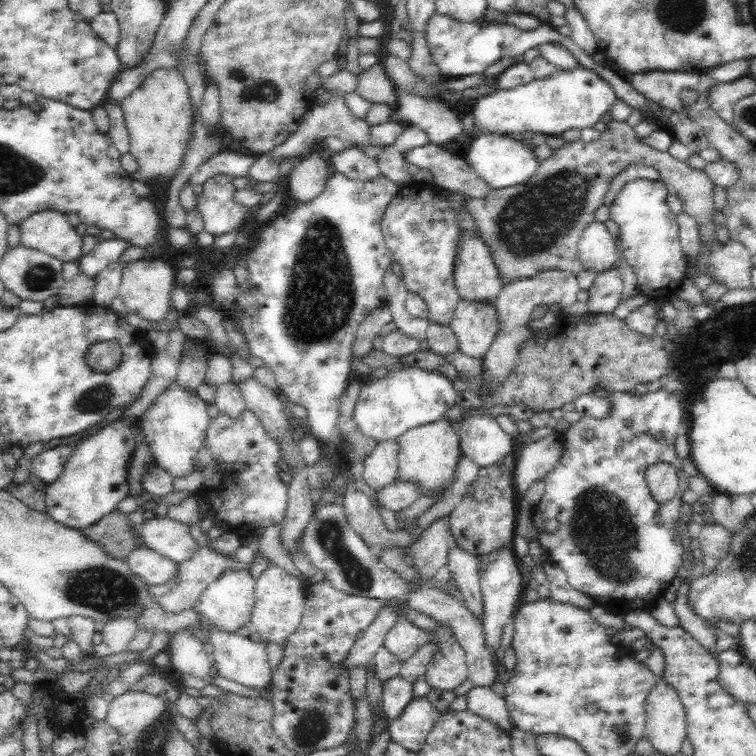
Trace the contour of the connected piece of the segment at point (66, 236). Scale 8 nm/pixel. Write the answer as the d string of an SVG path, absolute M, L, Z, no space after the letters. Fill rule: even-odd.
M46 209L24 217L17 226L19 244L30 250L45 252L62 262L77 262L82 254L82 235L66 215L59 210Z

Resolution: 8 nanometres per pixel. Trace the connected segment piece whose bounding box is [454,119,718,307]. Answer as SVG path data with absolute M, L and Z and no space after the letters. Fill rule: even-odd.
M611 119L606 128L600 133L598 140L586 143L581 139L573 140L553 150L553 154L538 165L536 174L524 184L491 189L481 199L466 198L468 214L474 218L480 237L461 234L458 258L454 266L454 282L461 300L479 302L495 307L502 284L512 284L524 278L534 278L540 272L561 270L578 276L585 270L578 254L578 242L584 227L594 220L594 214L600 206L605 204L606 192L612 179L630 163L644 163L659 170L659 178L667 188L667 194L676 194L681 202L681 212L690 215L697 224L698 238L701 248L712 246L716 242L718 225L714 222L715 206L713 203L714 183L702 170L694 170L687 162L680 162L672 158L668 151L661 152L636 143L637 136L634 129L626 122Z

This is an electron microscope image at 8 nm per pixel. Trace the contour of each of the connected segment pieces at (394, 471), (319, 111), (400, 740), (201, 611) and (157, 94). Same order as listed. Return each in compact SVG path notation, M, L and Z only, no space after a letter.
M378 442L375 450L363 460L364 471L360 478L372 490L380 490L398 482L398 454L397 442Z
M331 91L331 99L325 105L313 104L308 108L308 112L302 116L297 130L294 131L280 145L272 150L272 157L279 162L282 157L293 157L300 153L306 153L310 150L314 139L324 138L327 136L336 136L342 141L346 147L366 146L366 148L376 148L372 135L370 135L371 124L366 123L362 119L358 119L352 115L352 112L346 106L344 93L339 91Z
M412 697L389 729L392 740L404 748L418 752L426 742L428 733L441 716L432 703L424 697Z
M226 567L216 577L202 597L194 604L193 609L198 615L204 615L222 631L244 632L249 625L249 618L255 605L255 578L249 568L236 569Z
M156 70L150 76L146 76L146 80L119 103L128 131L129 153L136 159L137 164L136 172L130 174L131 179L146 183L154 178L174 178L180 170L191 127L192 110L184 74L180 70Z

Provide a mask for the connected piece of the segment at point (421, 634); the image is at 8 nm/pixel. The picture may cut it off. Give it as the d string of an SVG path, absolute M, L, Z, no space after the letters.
M398 617L385 634L384 647L403 661L416 654L420 646L431 641L431 634L404 617Z

